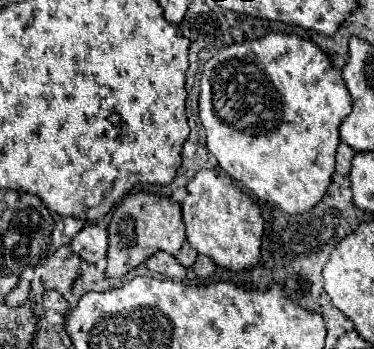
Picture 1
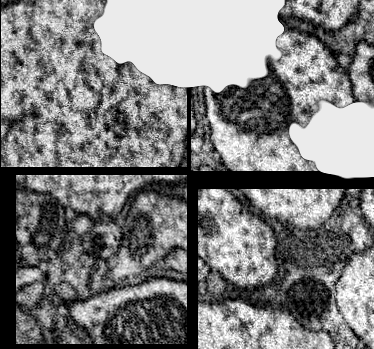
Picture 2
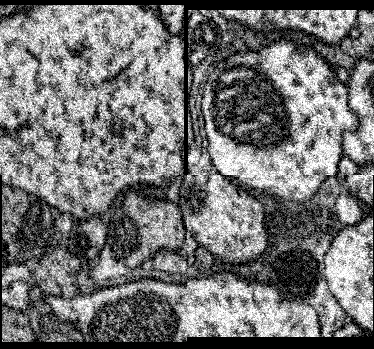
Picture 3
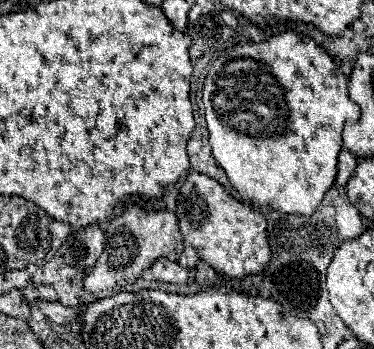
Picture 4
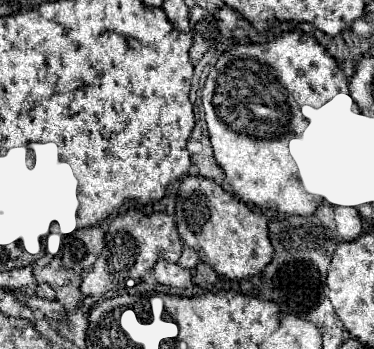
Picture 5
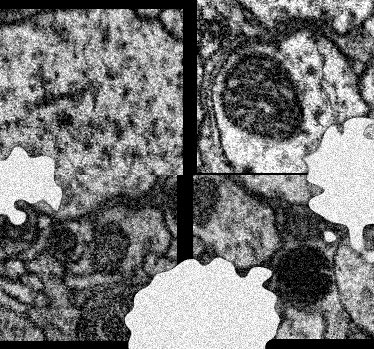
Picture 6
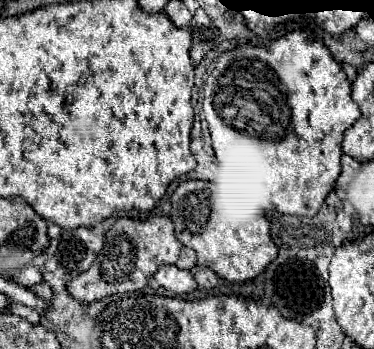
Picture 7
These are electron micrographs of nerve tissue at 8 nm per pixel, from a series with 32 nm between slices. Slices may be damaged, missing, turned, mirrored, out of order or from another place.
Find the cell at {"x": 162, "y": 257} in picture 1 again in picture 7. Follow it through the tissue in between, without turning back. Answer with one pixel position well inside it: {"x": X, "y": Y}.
{"x": 170, "y": 277}

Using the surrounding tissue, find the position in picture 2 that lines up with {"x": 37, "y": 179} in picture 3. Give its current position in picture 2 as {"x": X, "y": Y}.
{"x": 52, "y": 180}

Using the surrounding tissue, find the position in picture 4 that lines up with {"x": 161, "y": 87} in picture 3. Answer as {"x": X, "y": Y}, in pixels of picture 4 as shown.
{"x": 165, "y": 82}

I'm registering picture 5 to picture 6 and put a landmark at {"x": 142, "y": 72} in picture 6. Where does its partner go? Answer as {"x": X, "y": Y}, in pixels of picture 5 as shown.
{"x": 147, "y": 63}

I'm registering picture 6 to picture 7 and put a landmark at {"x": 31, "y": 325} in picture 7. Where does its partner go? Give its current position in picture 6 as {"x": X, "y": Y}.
{"x": 20, "y": 316}

